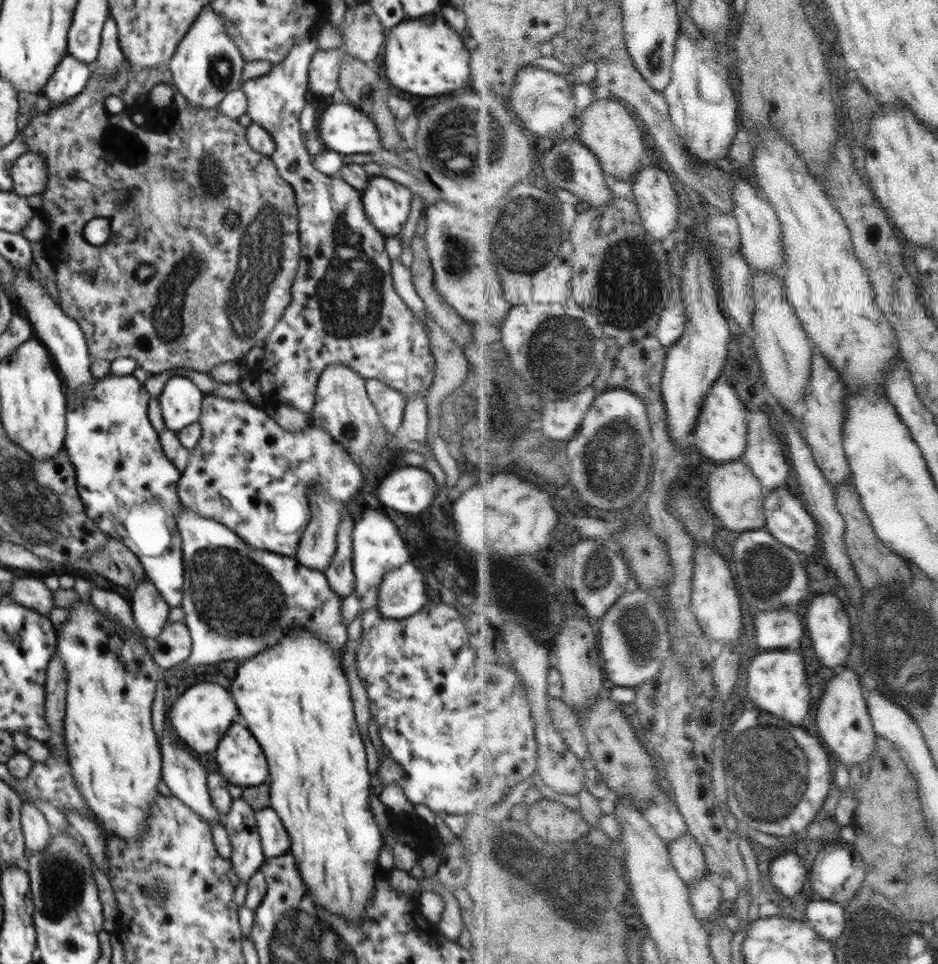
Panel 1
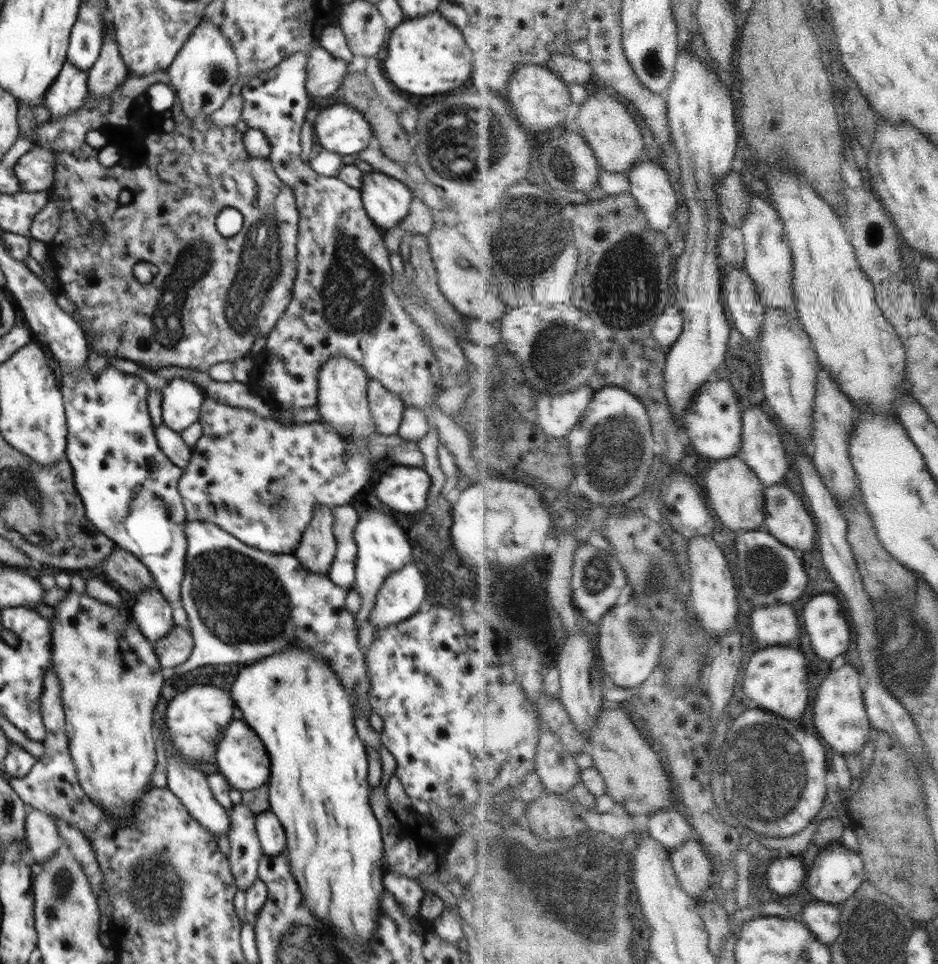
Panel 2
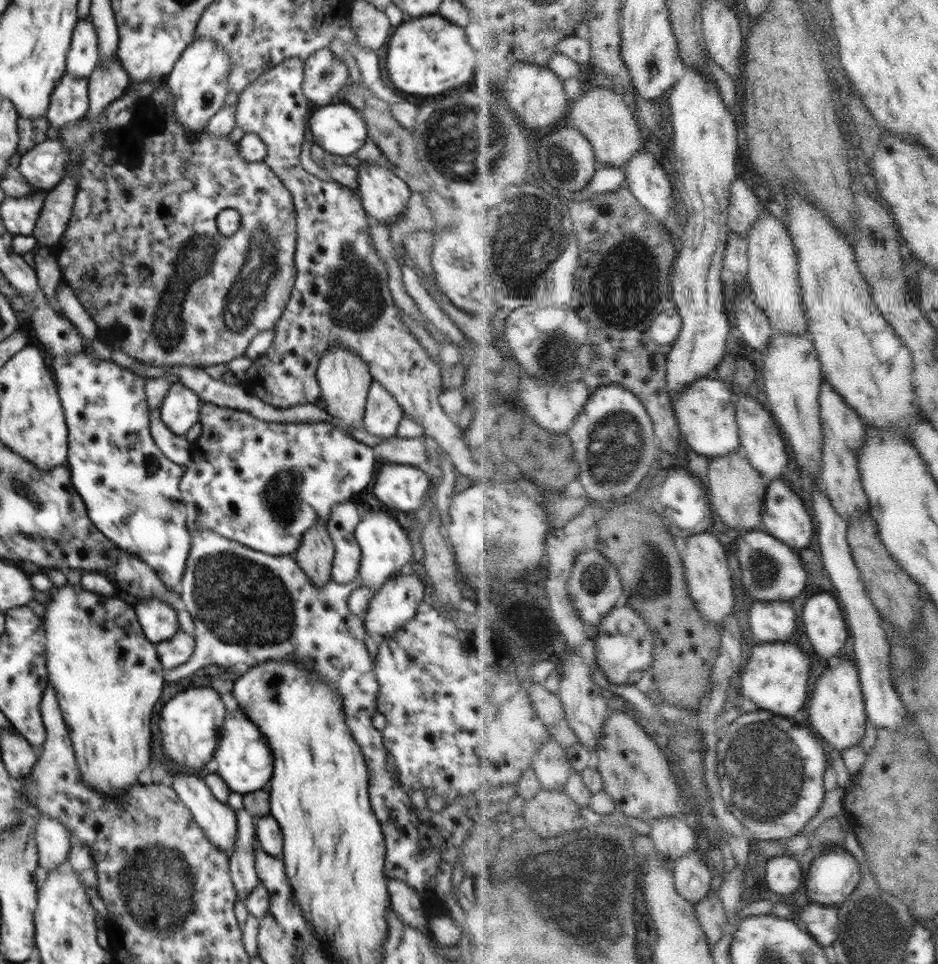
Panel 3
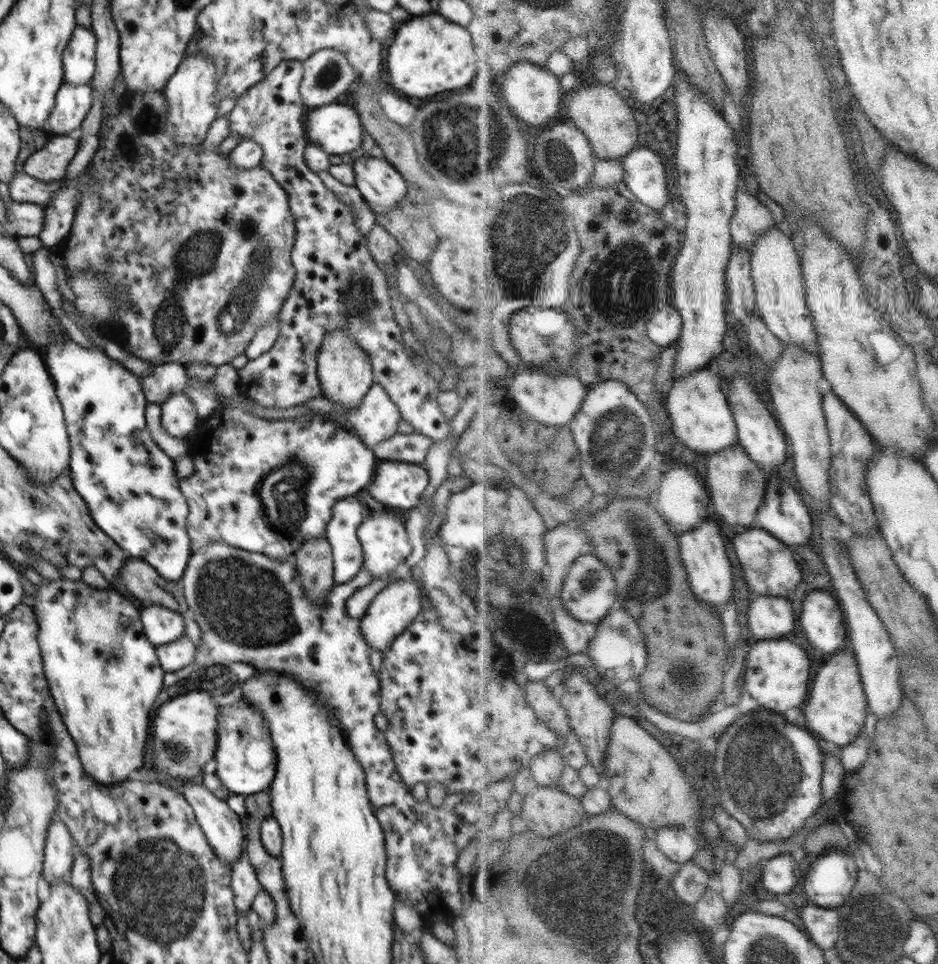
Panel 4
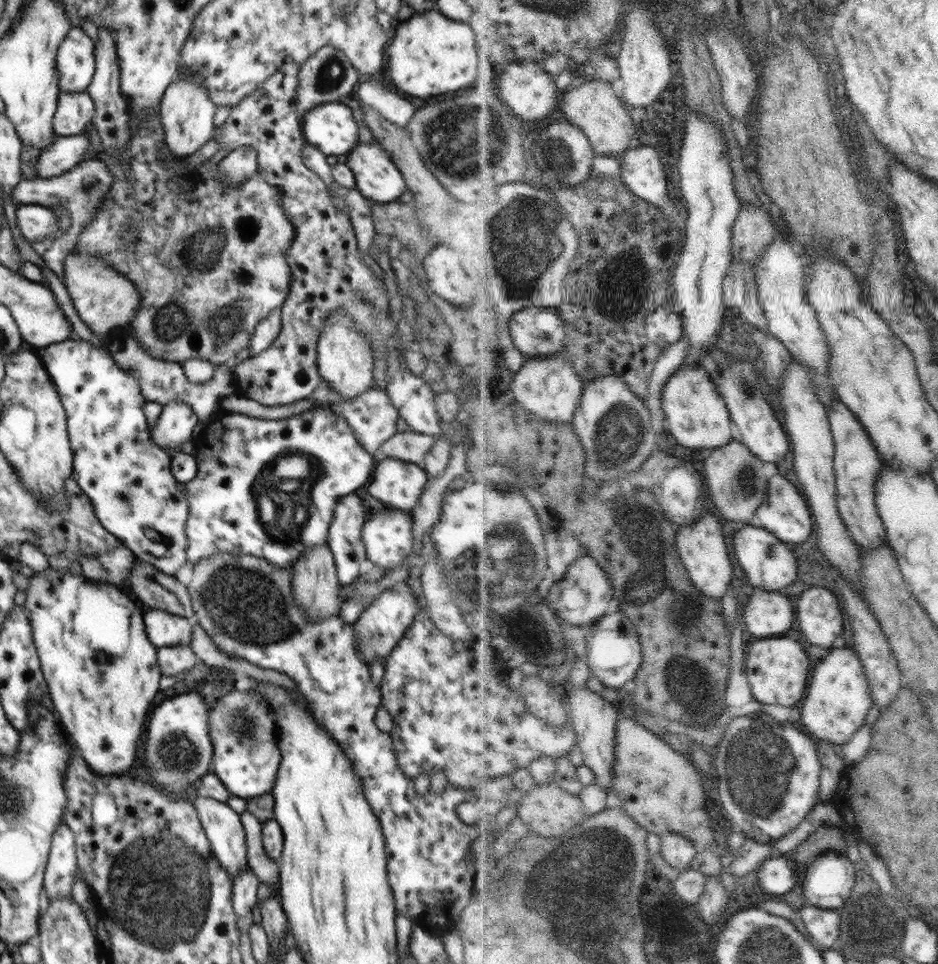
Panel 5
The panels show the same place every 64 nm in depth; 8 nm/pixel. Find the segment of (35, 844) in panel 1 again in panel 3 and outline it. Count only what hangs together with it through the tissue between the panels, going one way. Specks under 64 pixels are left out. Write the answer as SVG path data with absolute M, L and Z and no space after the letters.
M40 815L36 821L34 840L38 848L38 865L50 873L58 865L68 860L68 854L72 846L70 834L60 820L50 818L48 815Z

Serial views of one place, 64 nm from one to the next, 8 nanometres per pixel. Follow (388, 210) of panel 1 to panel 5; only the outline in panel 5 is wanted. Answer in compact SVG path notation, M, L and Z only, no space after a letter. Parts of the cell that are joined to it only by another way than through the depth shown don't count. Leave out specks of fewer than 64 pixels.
M377 141L356 144L344 164L354 173L357 190L376 204L399 200L406 188L402 173Z

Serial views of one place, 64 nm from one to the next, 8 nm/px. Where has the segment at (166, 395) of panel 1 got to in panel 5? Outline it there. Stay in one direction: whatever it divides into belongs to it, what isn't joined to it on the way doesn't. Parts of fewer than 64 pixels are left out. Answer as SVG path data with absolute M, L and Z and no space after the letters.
M180 400L172 401L163 406L156 424L149 428L150 436L165 452L180 450L186 442L191 441L199 422L198 415L190 405Z

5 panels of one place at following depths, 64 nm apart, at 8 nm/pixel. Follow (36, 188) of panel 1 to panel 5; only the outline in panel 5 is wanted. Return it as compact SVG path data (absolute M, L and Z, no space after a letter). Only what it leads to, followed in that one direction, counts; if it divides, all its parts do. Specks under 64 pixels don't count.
M85 134L65 137L57 135L34 162L38 177L49 179L52 176L60 176L80 162L90 159L90 143L90 138Z

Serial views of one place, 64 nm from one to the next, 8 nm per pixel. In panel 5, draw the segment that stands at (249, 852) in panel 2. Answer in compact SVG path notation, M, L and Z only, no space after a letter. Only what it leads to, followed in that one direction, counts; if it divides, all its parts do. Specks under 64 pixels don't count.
M250 867L242 869L233 879L232 904L236 913L236 926L241 931L249 931L254 924L252 909L258 900L258 886L261 883Z

